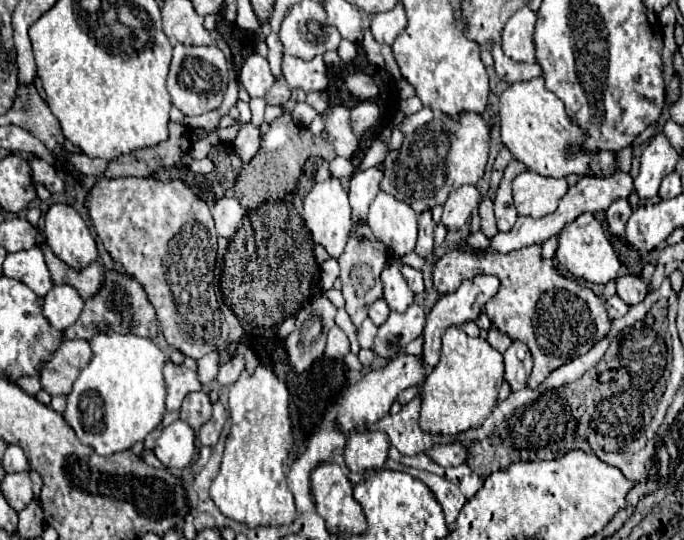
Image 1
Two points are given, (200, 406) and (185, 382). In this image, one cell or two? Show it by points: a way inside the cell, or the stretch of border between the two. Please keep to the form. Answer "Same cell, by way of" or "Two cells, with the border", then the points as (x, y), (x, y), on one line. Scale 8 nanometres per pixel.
Two cells, with the border (179, 411), (181, 409), (183, 400), (189, 394), (191, 394), (191, 392), (200, 392), (202, 390), (205, 390)

